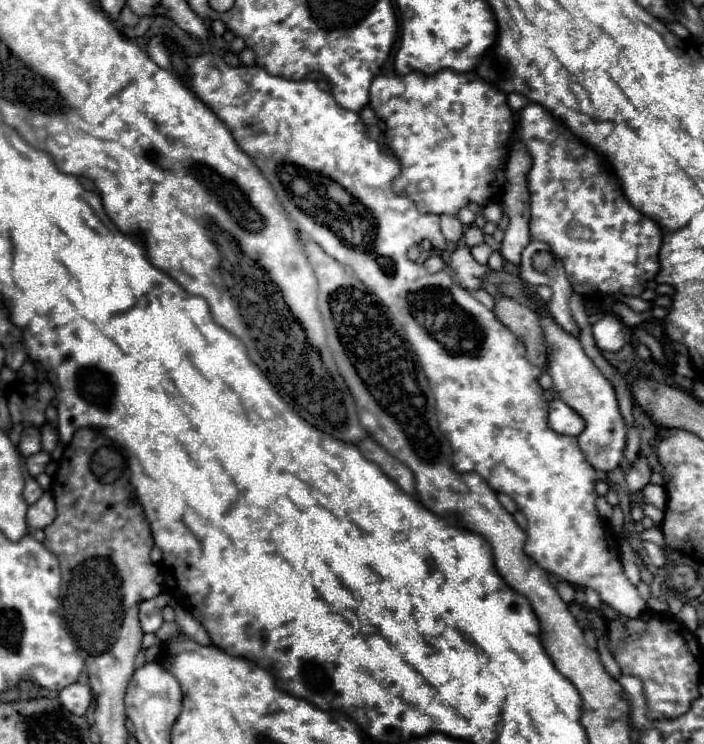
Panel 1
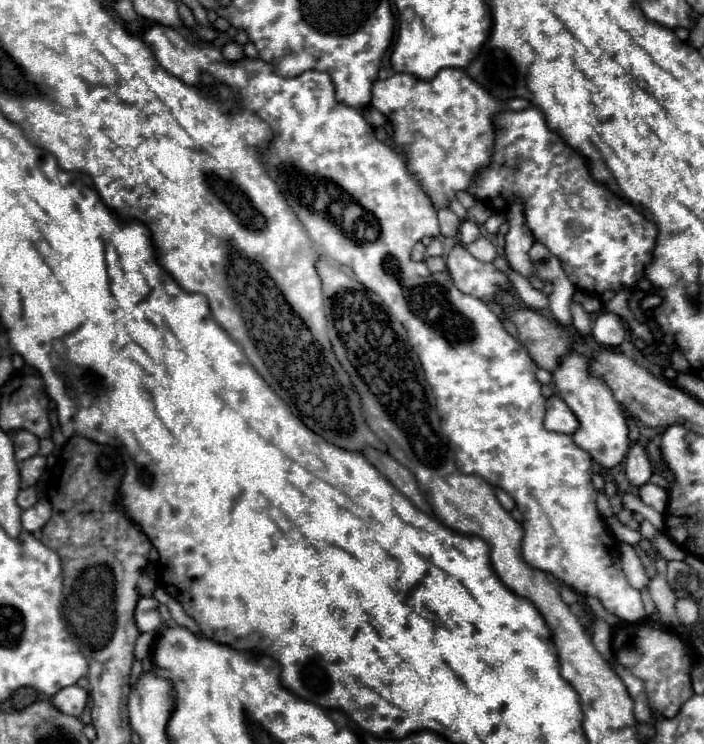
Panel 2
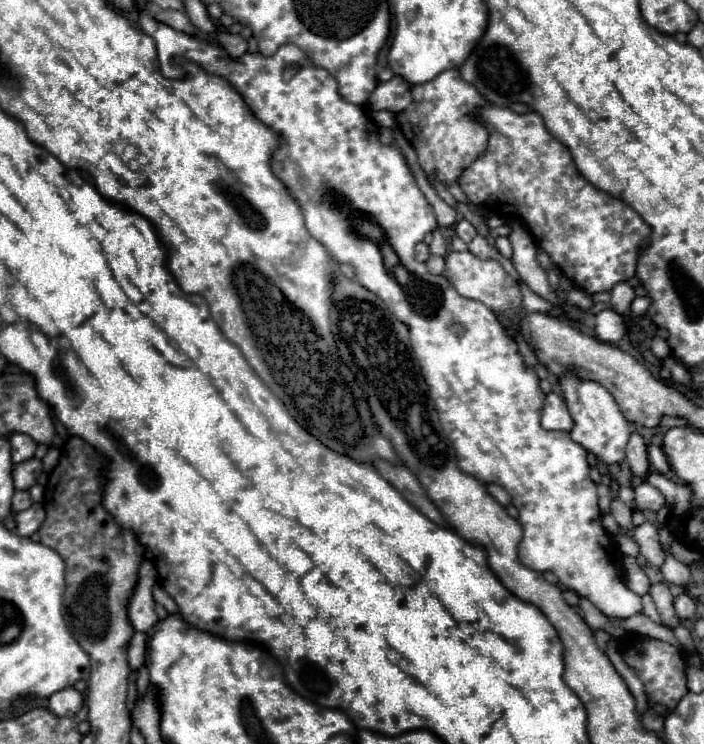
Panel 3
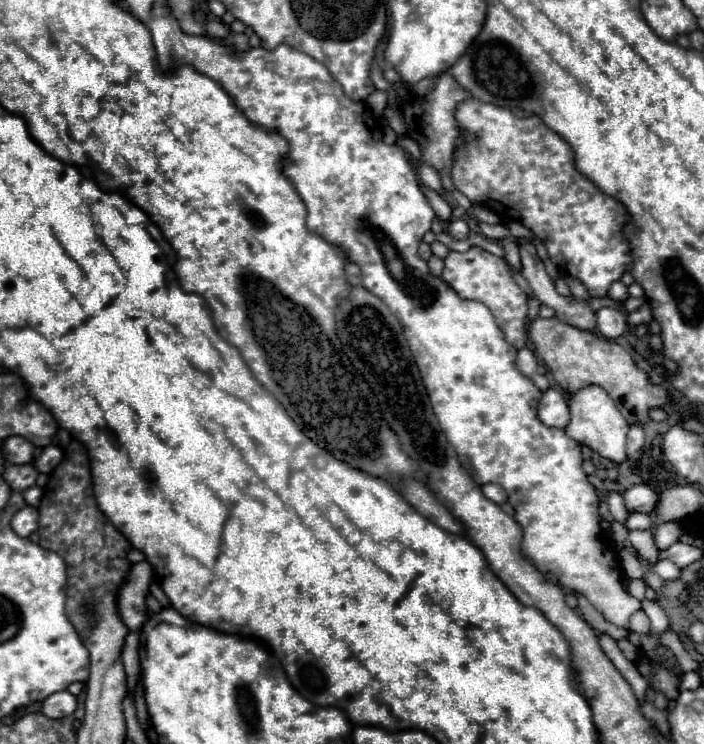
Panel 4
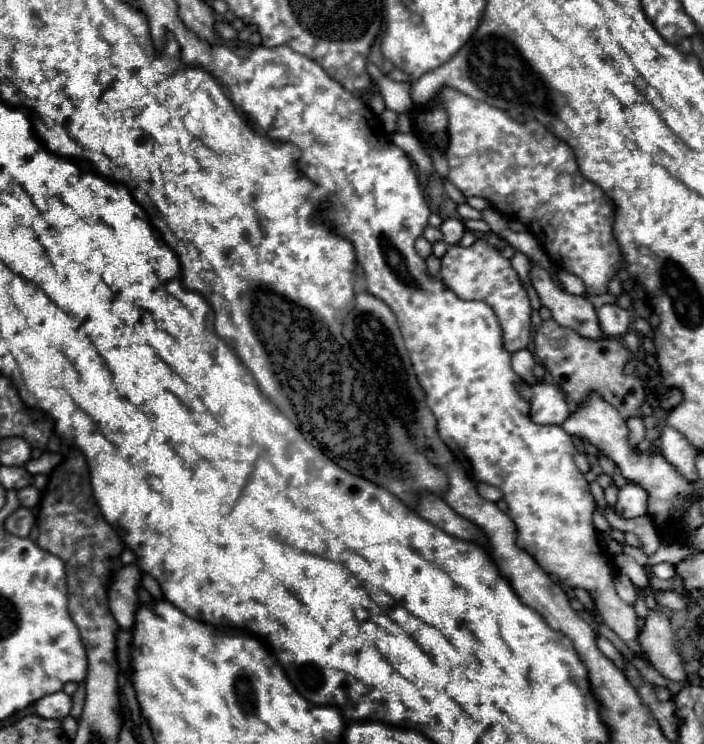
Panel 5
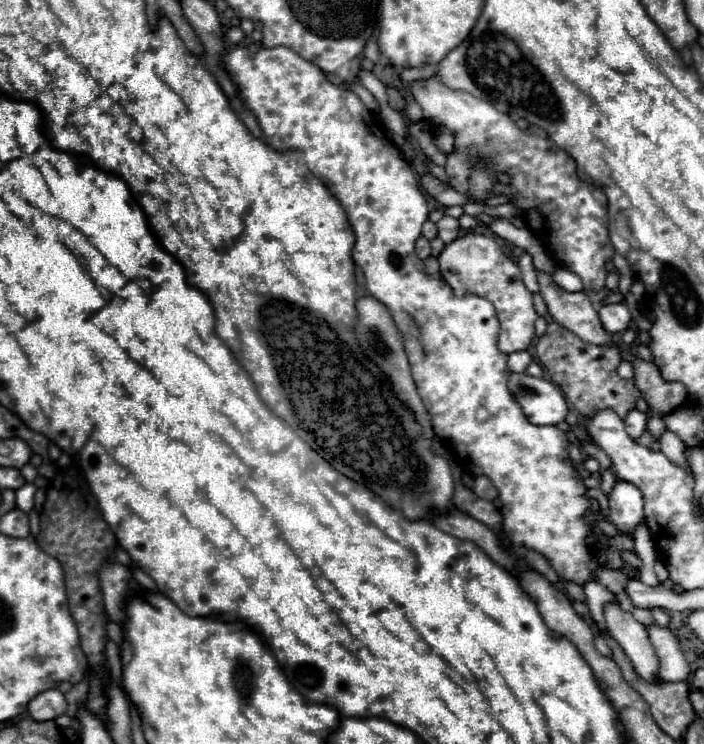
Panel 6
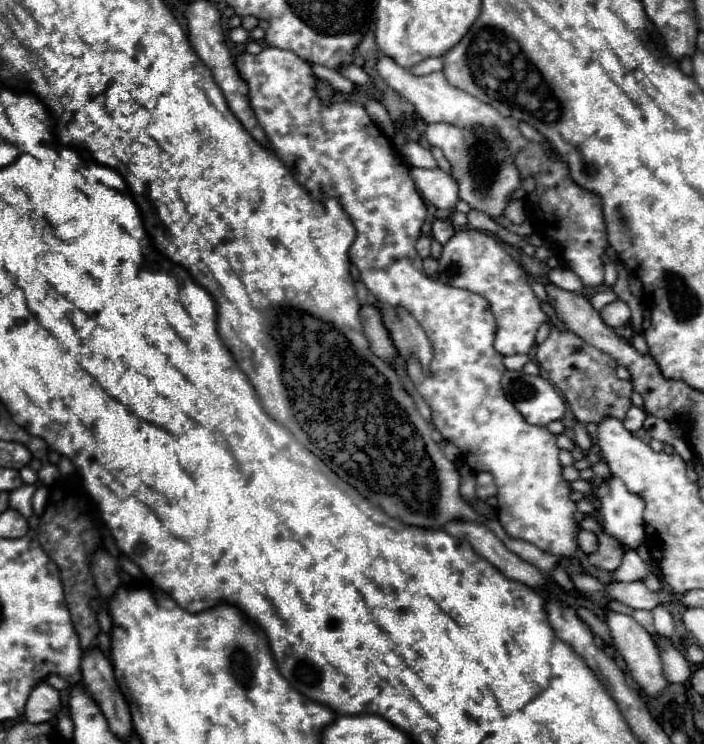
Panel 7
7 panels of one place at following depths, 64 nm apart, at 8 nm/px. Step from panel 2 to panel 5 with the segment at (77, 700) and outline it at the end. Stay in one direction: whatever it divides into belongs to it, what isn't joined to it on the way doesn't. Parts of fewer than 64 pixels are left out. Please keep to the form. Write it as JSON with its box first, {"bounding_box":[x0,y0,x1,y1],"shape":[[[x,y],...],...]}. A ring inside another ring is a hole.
{"bounding_box":[36,692,72,720],"shape":[[[56,692],[36,702],[36,714],[42,718],[62,720],[70,714],[70,708],[72,708],[72,698],[66,692]]]}

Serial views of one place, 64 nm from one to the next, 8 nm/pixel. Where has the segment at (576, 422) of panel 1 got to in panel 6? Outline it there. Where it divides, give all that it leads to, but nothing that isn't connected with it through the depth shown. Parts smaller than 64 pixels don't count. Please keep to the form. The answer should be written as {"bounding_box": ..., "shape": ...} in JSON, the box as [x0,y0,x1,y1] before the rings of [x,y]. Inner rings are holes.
{"bounding_box":[508,374,568,424],"shape":[[[510,374],[508,388],[520,402],[524,414],[532,424],[558,424],[568,414],[568,404],[560,388],[546,378],[528,374]]]}

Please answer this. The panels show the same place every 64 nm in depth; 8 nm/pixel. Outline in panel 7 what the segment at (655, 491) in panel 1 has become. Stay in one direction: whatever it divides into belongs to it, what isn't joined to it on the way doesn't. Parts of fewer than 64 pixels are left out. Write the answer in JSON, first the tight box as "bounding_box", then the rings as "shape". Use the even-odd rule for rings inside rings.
{"bounding_box":[594,478,644,548],"shape":[[[620,478],[596,482],[600,510],[594,518],[604,520],[604,532],[618,538],[626,548],[636,548],[644,540],[644,500],[628,492]]]}

